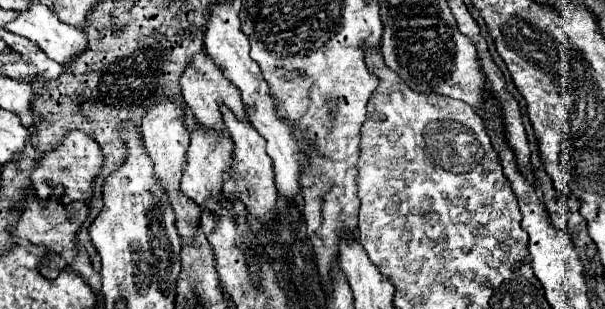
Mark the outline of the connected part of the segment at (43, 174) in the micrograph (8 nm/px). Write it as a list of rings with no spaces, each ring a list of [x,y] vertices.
[[[73,130],[71,134],[63,136],[63,140],[55,146],[55,150],[43,154],[37,160],[37,164],[35,164],[33,172],[31,172],[31,180],[33,180],[37,196],[41,200],[47,200],[49,192],[51,192],[47,180],[53,180],[55,184],[63,184],[67,194],[81,194],[79,198],[87,200],[87,198],[91,198],[93,178],[97,176],[101,164],[103,164],[103,156],[101,156],[101,150],[99,150],[97,142],[93,142],[93,138],[89,138],[87,134],[83,134],[79,130]]]

